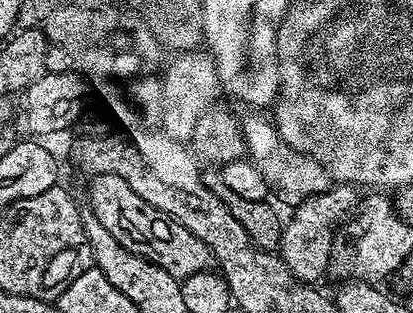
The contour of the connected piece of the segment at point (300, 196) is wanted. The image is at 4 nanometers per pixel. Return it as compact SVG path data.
M247 112L247 115L242 115L241 121L247 145L246 157L253 164L253 168L261 172L261 180L265 180L270 197L276 203L284 202L287 208L294 208L309 200L309 196L317 196L331 189L333 179L329 172L325 172L325 168L321 168L321 164L317 164L313 156L305 156L305 152L297 152L297 148L285 144L274 121L263 114L266 113Z

